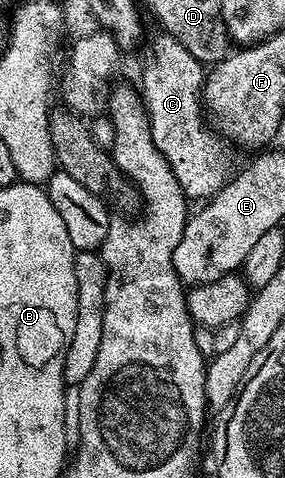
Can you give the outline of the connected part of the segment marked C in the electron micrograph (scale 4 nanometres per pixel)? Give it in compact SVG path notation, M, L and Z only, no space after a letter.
M164 31L158 35L151 40L151 53L143 64L143 84L141 83L141 95L149 118L149 130L153 134L153 146L157 146L165 162L169 162L188 201L206 202L218 195L235 175L236 149L203 121L205 65L193 58L193 54L189 54L189 50L185 50L177 38Z

